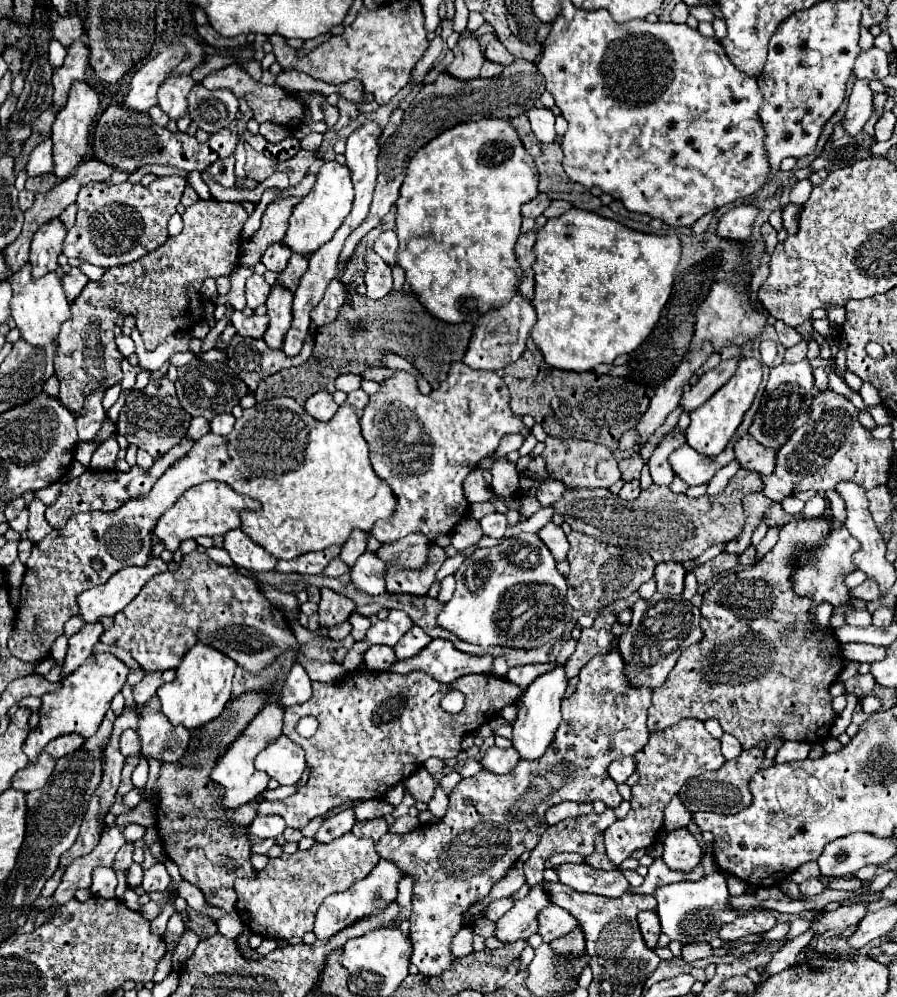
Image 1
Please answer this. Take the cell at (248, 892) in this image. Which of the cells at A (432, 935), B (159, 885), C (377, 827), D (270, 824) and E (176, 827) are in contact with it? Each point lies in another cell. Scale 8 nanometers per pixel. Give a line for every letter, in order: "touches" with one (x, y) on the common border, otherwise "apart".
A: touches (377, 851)
B: apart
C: touches (365, 836)
D: apart
E: touches (236, 890)

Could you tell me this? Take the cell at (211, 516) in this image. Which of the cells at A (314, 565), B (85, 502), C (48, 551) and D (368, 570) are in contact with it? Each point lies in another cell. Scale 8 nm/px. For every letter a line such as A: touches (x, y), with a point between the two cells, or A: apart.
A: apart
B: apart
C: touches (218, 481)
D: apart

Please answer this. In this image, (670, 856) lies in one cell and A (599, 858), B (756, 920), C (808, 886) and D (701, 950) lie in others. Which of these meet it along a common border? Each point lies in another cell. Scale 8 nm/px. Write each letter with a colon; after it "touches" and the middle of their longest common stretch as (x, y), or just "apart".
A: apart
B: apart
C: apart
D: apart

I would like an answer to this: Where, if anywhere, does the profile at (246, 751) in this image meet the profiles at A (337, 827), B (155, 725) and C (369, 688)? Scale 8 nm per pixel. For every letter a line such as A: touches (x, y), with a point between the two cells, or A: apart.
A: apart
B: apart
C: touches (283, 720)

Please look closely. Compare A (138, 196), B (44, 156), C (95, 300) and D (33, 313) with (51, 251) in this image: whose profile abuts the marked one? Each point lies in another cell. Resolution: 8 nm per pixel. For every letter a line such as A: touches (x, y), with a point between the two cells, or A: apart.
A: touches (64, 240)
B: apart
C: apart
D: touches (41, 275)

